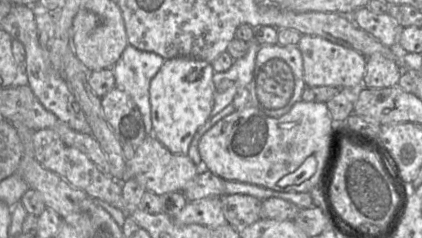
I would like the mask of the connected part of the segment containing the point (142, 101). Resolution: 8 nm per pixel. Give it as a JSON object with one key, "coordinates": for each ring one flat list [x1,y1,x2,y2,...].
{"coordinates":[[128,44,112,70,115,88,127,93,136,103,143,118,145,130,153,135,150,104,150,83,165,59,153,52,139,50]]}

